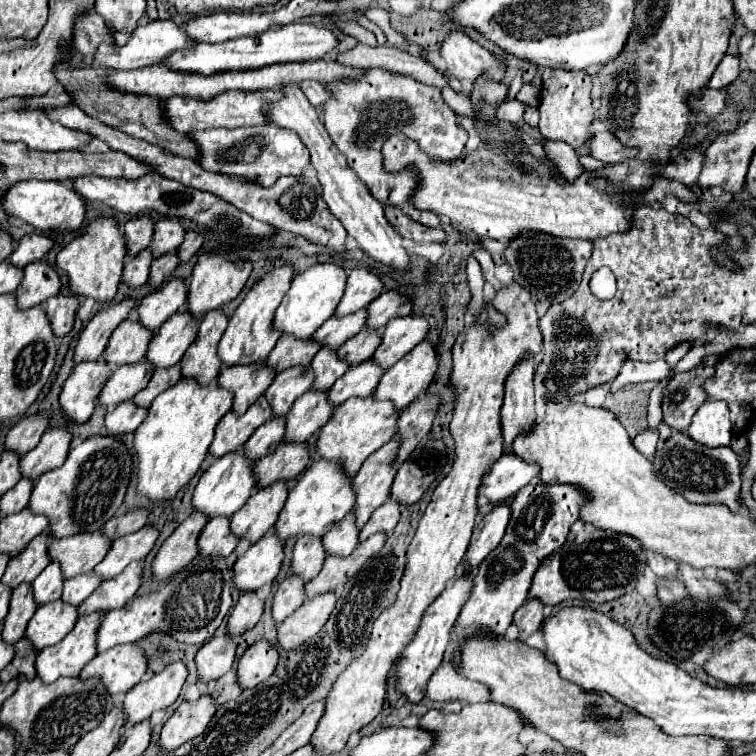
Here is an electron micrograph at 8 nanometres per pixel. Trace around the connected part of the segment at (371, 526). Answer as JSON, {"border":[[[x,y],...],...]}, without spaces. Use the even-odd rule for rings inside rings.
{"border":[[[387,499],[379,509],[373,511],[371,519],[365,523],[365,527],[359,533],[359,543],[367,541],[373,533],[387,533],[391,535],[391,531],[395,529],[399,521],[399,503],[393,499]]]}

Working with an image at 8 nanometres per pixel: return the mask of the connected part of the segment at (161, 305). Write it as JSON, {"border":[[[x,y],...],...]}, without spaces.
{"border":[[[171,279],[169,283],[165,283],[165,287],[149,293],[137,307],[141,325],[149,331],[159,329],[173,313],[179,311],[179,307],[183,307],[183,301],[187,301],[185,289],[185,281]]]}

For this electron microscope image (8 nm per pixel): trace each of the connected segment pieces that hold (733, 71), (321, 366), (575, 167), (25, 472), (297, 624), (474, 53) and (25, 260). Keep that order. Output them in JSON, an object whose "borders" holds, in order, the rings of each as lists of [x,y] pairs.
{"borders":[[[[725,55],[721,59],[721,63],[717,65],[715,73],[709,79],[709,87],[711,89],[719,89],[719,87],[727,87],[731,85],[739,75],[739,57],[735,55]]],[[[323,347],[323,349],[313,357],[311,369],[313,369],[313,373],[315,373],[313,389],[315,389],[315,391],[323,391],[323,389],[329,389],[329,387],[333,385],[333,381],[335,381],[337,377],[341,377],[341,375],[349,369],[349,365],[335,355],[335,349]]],[[[545,141],[545,151],[551,157],[551,161],[559,167],[559,171],[569,179],[575,181],[579,179],[583,173],[587,173],[587,169],[581,165],[579,155],[575,153],[575,149],[567,143],[557,143],[557,141]]],[[[67,429],[45,431],[37,447],[21,457],[19,463],[21,477],[35,481],[43,473],[61,467],[69,451],[69,441],[71,441],[71,433]]],[[[323,593],[311,601],[305,601],[291,617],[287,617],[287,621],[277,627],[279,647],[285,651],[297,649],[303,641],[319,633],[335,609],[335,601],[337,599],[333,593]]],[[[463,29],[449,31],[439,47],[439,55],[447,65],[447,73],[457,79],[467,79],[473,83],[483,71],[489,71],[489,75],[497,81],[505,77],[505,71],[499,69],[489,51],[475,43]]],[[[37,233],[25,235],[25,237],[19,241],[19,245],[15,247],[15,251],[11,253],[9,261],[11,261],[15,267],[23,269],[25,265],[29,265],[29,263],[33,263],[33,261],[43,259],[51,247],[53,247],[53,241],[51,241],[49,237],[45,237],[45,235],[37,235]]]]}

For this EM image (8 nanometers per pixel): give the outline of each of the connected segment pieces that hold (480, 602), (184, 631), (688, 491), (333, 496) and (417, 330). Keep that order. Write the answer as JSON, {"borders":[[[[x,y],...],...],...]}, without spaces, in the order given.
{"borders":[[[[543,485],[523,487],[511,503],[511,521],[507,525],[507,533],[497,549],[493,549],[487,559],[481,561],[475,585],[469,601],[457,619],[457,645],[453,645],[453,657],[457,661],[459,647],[465,637],[475,635],[477,631],[491,631],[495,635],[505,635],[505,629],[513,623],[515,611],[525,605],[535,569],[539,569],[541,561],[549,557],[559,545],[565,543],[569,527],[579,521],[581,507],[587,505],[589,497],[583,489],[575,485]]],[[[197,555],[195,561],[187,565],[187,569],[179,571],[169,583],[161,585],[159,591],[133,597],[121,609],[107,611],[97,629],[97,653],[103,653],[121,643],[135,643],[157,629],[173,633],[177,641],[203,645],[215,635],[233,605],[231,587],[231,569],[223,557]]],[[[673,431],[667,441],[659,441],[657,451],[653,455],[653,471],[655,475],[691,503],[721,503],[727,505],[733,513],[739,513],[739,457],[731,447],[707,447],[703,443],[693,441],[687,433]]],[[[315,461],[305,469],[301,479],[289,489],[289,497],[277,517],[277,523],[273,525],[275,535],[281,541],[287,541],[291,537],[299,535],[313,535],[323,537],[333,523],[343,519],[353,505],[353,489],[351,479],[347,479],[341,473],[341,465],[335,461]]],[[[397,317],[391,319],[383,333],[381,345],[373,353],[371,361],[381,369],[391,369],[405,353],[409,353],[427,335],[427,321],[423,317]]]]}

